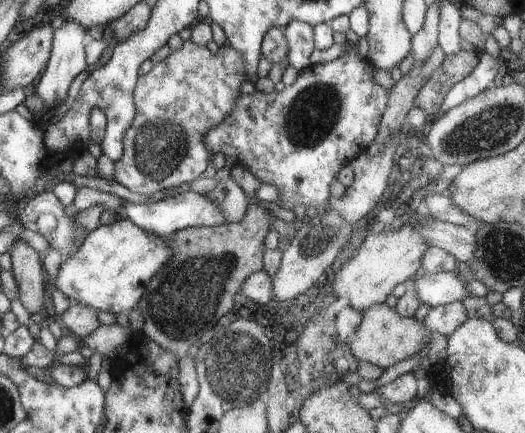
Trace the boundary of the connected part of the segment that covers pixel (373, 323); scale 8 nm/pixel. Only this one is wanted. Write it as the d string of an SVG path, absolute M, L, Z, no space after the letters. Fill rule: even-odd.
M386 303L374 304L362 312L362 321L357 327L355 341L351 342L350 348L358 361L367 361L386 369L416 355L425 344L429 344L431 334L433 331L417 317L404 317L397 312L396 307L389 307Z

